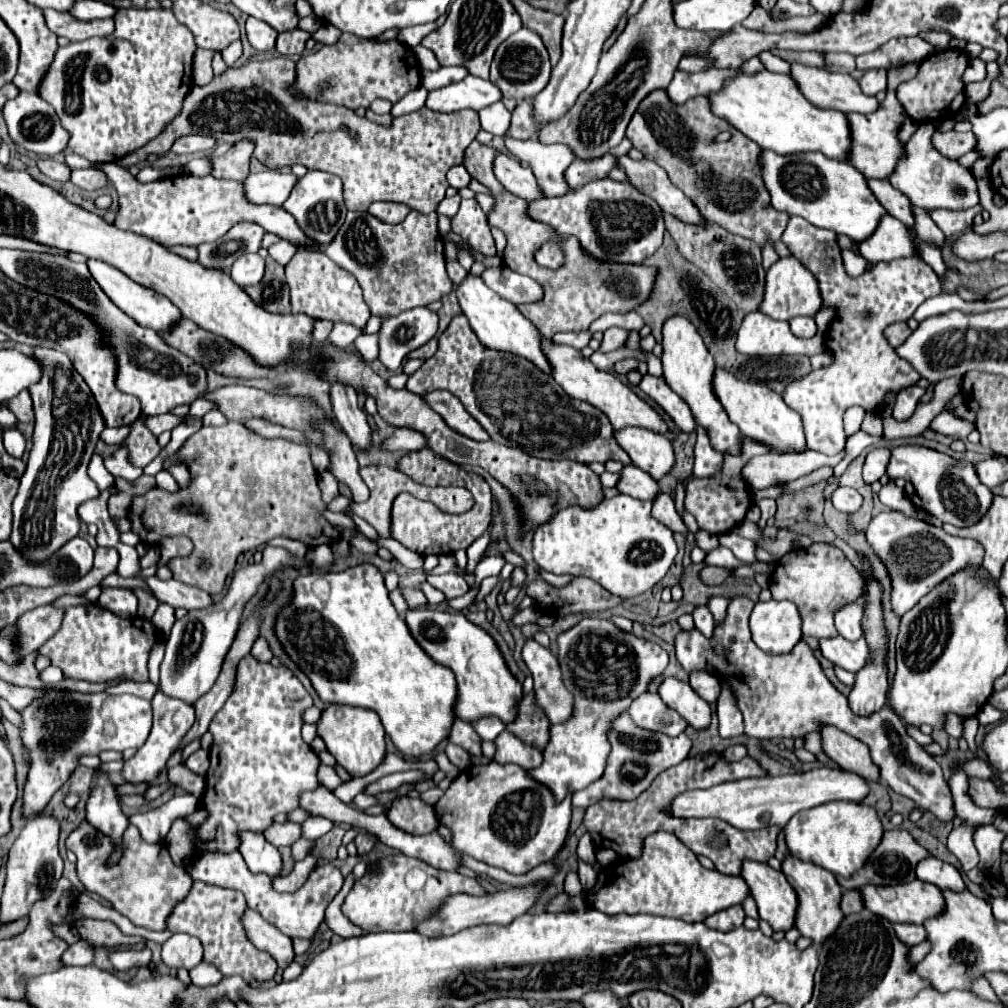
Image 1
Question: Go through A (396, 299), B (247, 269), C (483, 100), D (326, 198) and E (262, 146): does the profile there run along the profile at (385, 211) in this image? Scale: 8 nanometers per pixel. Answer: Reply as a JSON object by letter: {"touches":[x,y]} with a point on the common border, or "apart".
{"A":{"touches":[387,222]},"B":"apart","C":"apart","D":"apart","E":{"touches":[389,201]}}

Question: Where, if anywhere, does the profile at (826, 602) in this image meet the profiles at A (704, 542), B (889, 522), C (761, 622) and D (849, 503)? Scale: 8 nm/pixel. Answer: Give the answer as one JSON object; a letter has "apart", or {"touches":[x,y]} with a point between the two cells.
{"A":"apart","B":"apart","C":{"touches":[797,609]},"D":"apart"}

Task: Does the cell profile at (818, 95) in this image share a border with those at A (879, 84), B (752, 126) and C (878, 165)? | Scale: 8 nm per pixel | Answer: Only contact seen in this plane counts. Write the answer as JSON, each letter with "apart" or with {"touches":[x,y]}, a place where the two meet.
{"A":{"touches":[862,91]},"B":{"touches":[813,102]},"C":{"touches":[864,113]}}

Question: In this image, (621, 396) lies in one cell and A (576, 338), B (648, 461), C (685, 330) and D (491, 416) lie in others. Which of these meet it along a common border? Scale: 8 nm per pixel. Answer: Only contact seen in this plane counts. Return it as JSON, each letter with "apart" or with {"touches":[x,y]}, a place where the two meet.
{"A":{"touches":[565,344]},"B":{"touches":[646,428]},"C":"apart","D":{"touches":[582,400]}}

